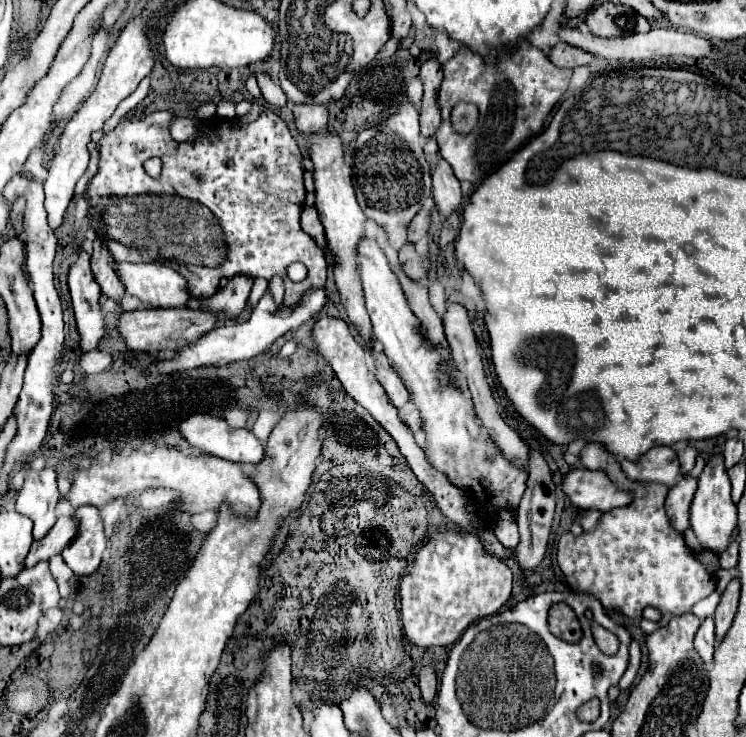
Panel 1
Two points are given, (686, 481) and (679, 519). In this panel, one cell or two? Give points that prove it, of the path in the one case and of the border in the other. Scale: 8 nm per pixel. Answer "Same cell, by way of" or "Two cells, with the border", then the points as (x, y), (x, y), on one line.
Same cell, by way of (677, 503)

